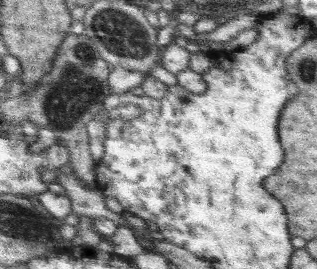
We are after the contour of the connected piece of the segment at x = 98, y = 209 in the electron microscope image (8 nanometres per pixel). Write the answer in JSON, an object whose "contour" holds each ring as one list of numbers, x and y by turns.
{"contour":[[54,169,56,183,61,184,66,190,66,197,71,201,72,213,75,215,85,215,91,218,103,218,116,223,121,227,132,227,120,213,109,211,105,205,105,197,99,190,90,190,81,181,71,174,63,174,61,169]]}

